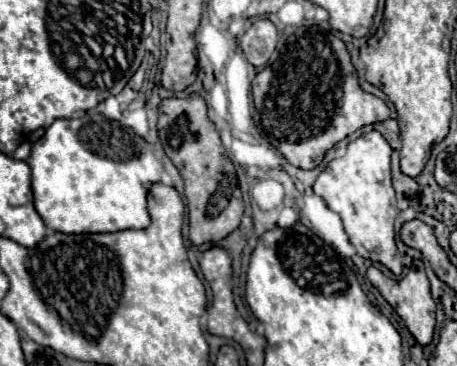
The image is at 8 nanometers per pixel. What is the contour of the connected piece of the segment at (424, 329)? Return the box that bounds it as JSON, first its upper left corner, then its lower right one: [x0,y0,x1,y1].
[368,261,436,347]

